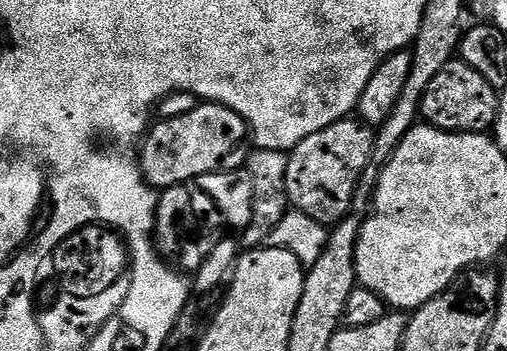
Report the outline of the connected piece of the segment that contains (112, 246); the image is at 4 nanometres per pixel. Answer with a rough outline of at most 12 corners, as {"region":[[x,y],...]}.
{"region":[[87,225],[51,265],[76,294],[107,292],[126,276],[126,242]]}

